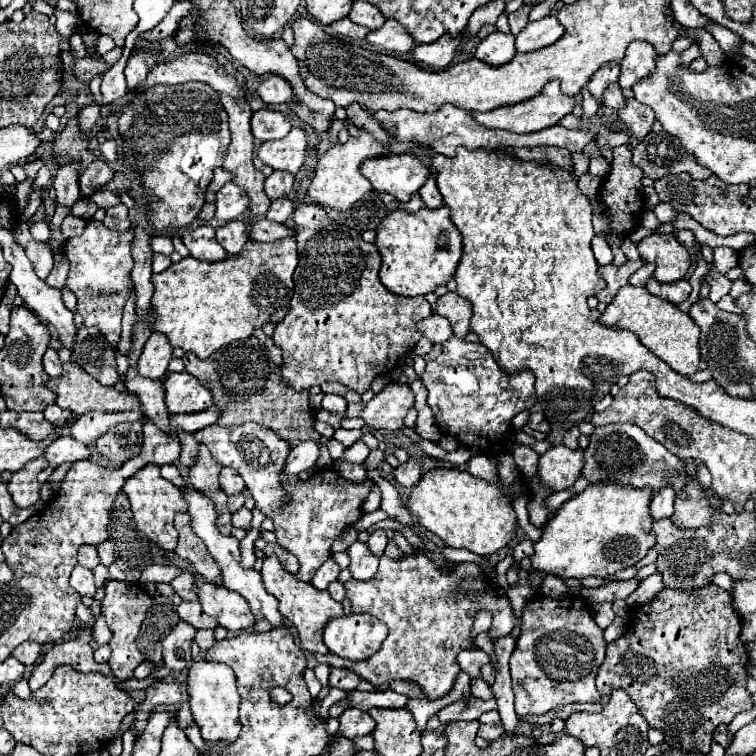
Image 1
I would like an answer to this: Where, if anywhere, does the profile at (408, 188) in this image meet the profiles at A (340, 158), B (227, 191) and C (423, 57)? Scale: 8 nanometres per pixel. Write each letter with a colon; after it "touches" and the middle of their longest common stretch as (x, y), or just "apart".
A: touches (364, 175)
B: apart
C: apart

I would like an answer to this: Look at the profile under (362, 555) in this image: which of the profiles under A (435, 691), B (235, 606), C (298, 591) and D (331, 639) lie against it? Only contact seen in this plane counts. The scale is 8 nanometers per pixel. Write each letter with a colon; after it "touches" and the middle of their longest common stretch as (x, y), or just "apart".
A: touches (370, 577)
B: apart
C: apart
D: apart

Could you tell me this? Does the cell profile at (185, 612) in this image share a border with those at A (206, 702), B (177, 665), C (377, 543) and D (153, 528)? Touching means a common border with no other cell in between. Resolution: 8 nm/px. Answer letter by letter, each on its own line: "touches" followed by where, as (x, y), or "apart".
A: apart
B: touches (189, 623)
C: apart
D: apart

